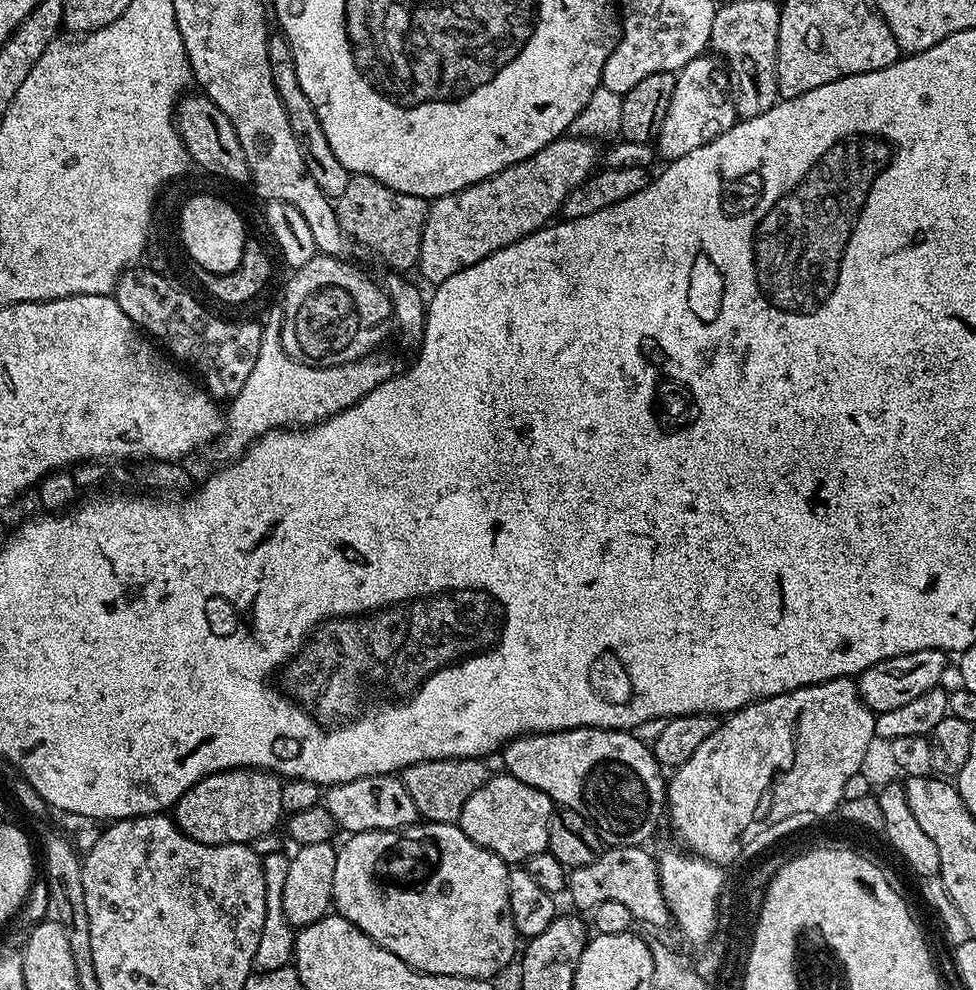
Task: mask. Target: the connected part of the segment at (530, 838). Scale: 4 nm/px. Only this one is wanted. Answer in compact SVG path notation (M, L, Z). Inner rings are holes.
M507 774L493 775L485 782L484 788L472 795L470 802L466 802L466 806L462 806L458 826L464 831L466 838L470 838L478 846L498 854L498 858L502 858L509 865L520 866L532 856L537 856L547 849L548 823L553 811L552 799L542 794L542 790L534 790L534 786L526 786L526 782Z

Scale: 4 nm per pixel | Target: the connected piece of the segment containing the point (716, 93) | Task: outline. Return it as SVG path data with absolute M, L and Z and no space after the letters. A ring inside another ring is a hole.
M704 54L697 56L676 73L674 98L670 98L666 122L662 122L662 130L654 141L655 151L664 162L682 158L690 154L690 150L698 150L698 146L708 144L722 133L729 132L732 125L737 123L729 73L715 59L707 60L706 57Z

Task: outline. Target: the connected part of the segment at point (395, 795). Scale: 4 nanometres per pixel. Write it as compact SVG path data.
M395 775L367 776L349 784L333 785L322 796L323 807L328 809L345 833L394 832L409 827L418 820L414 798L406 790L403 779Z

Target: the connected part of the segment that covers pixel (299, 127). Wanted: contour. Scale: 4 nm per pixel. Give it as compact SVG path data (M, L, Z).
M272 34L268 37L268 61L272 67L274 86L280 95L282 106L286 110L286 118L290 122L290 130L294 130L294 138L304 155L306 170L314 182L329 198L339 198L346 190L350 174L334 158L334 150L330 150L330 142L326 142L326 134L322 134L322 122L318 122L318 114L314 106L310 106L310 98L302 90L302 82L298 82L298 70L294 66L294 54L288 45L288 39L282 34Z

